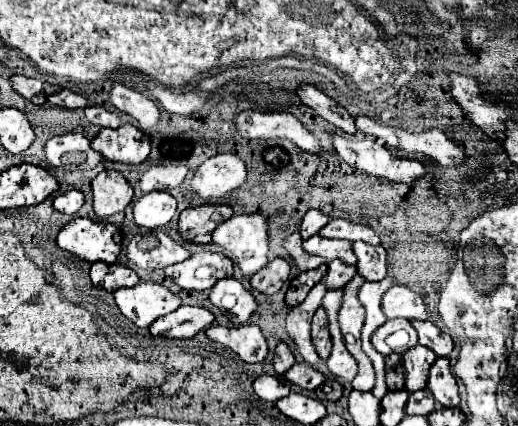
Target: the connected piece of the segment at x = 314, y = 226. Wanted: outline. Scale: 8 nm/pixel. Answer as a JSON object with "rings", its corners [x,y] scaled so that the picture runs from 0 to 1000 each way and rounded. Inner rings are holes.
{"rings":[[[598,491],[587,514],[583,514],[583,528],[579,528],[579,552],[583,561],[595,561],[602,552],[614,547],[614,538],[622,538],[629,523],[637,519],[637,509],[629,500],[622,500],[618,491]]]}

